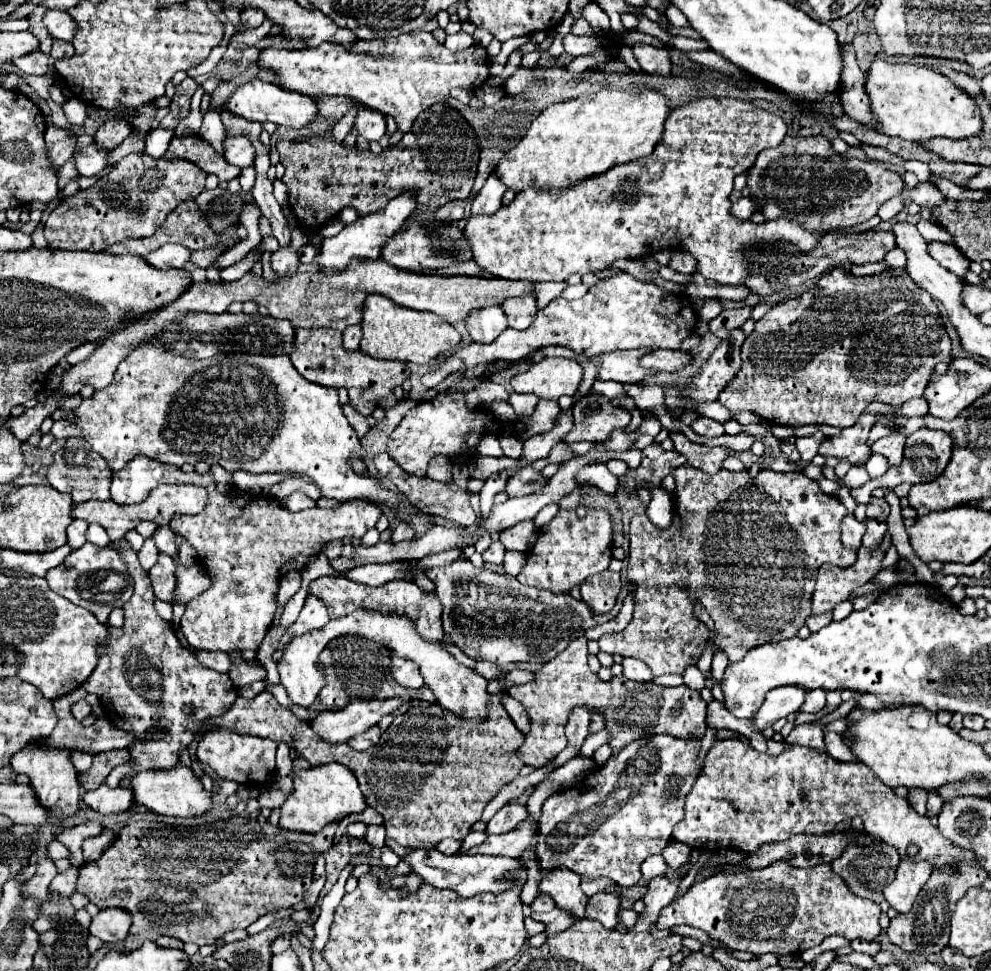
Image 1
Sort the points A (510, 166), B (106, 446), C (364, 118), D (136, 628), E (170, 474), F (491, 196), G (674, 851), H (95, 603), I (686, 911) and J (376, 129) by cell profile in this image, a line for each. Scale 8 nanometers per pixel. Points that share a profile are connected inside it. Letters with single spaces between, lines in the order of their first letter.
A
B
C J
D
E
F
G
H
I

